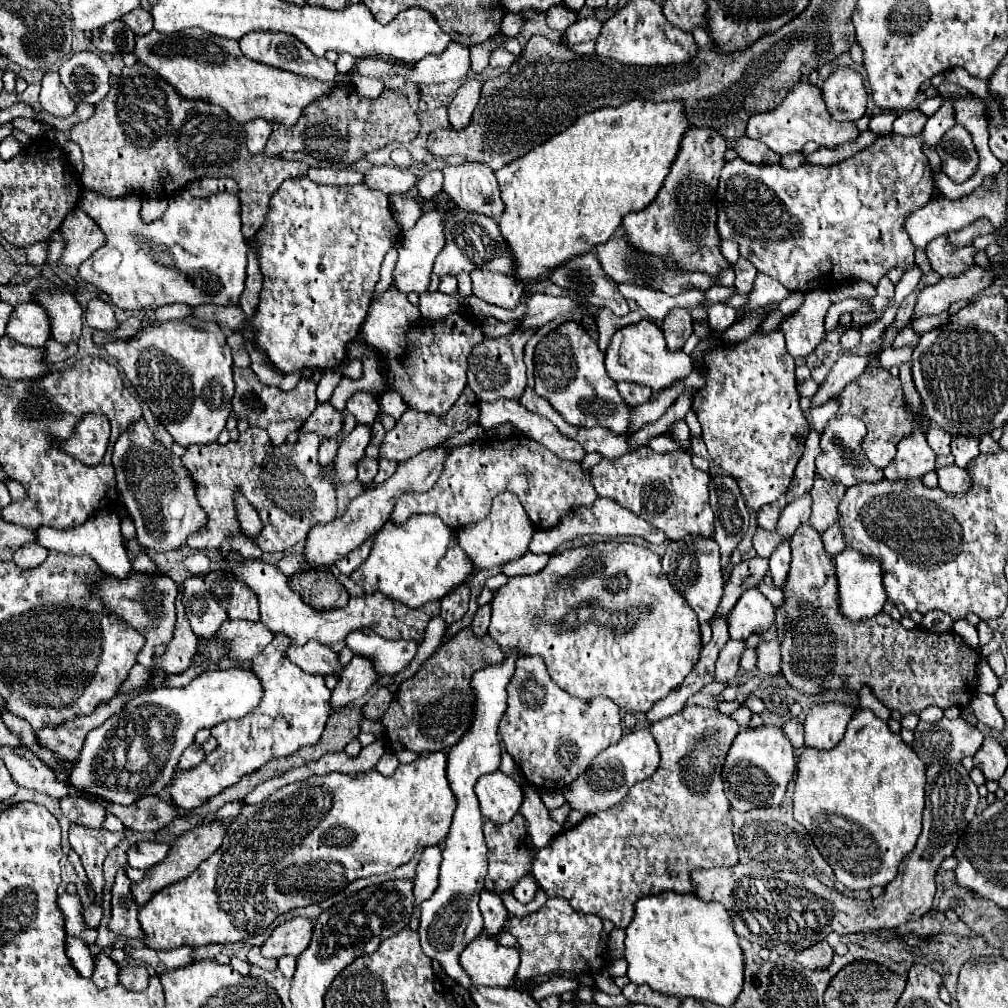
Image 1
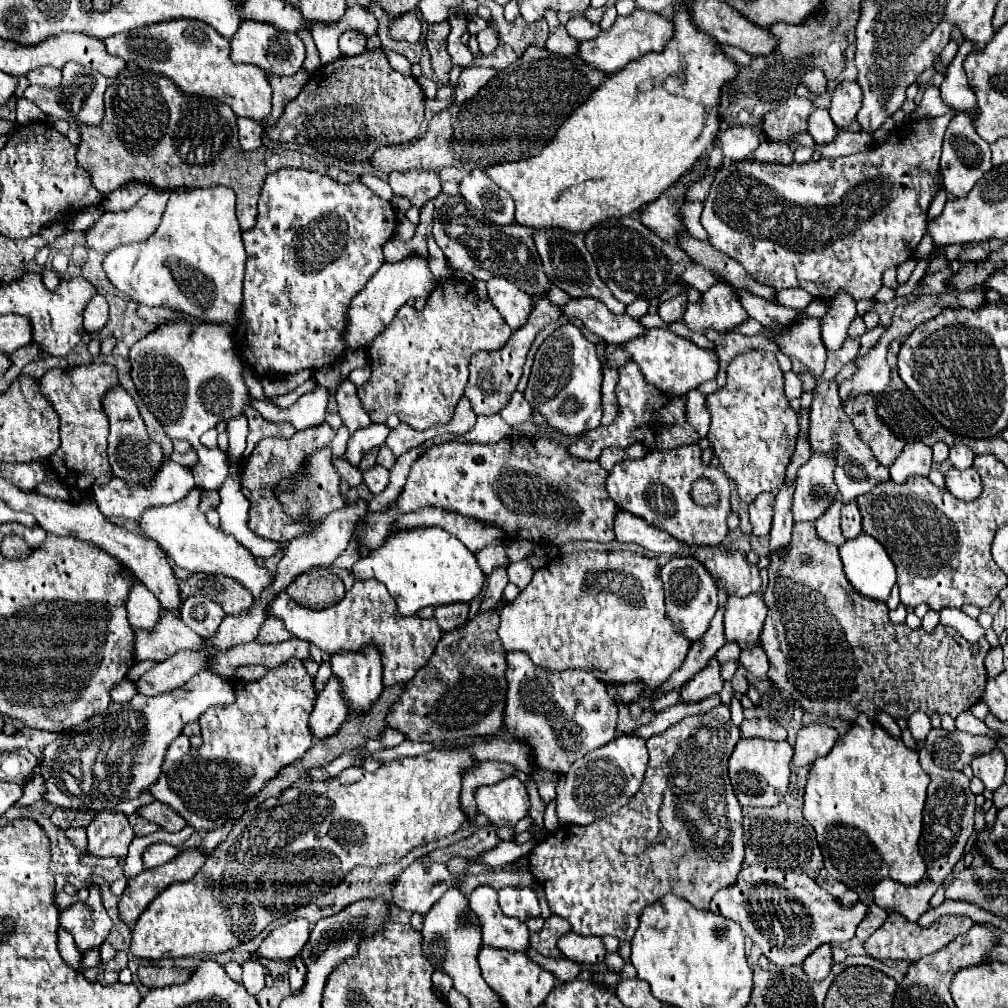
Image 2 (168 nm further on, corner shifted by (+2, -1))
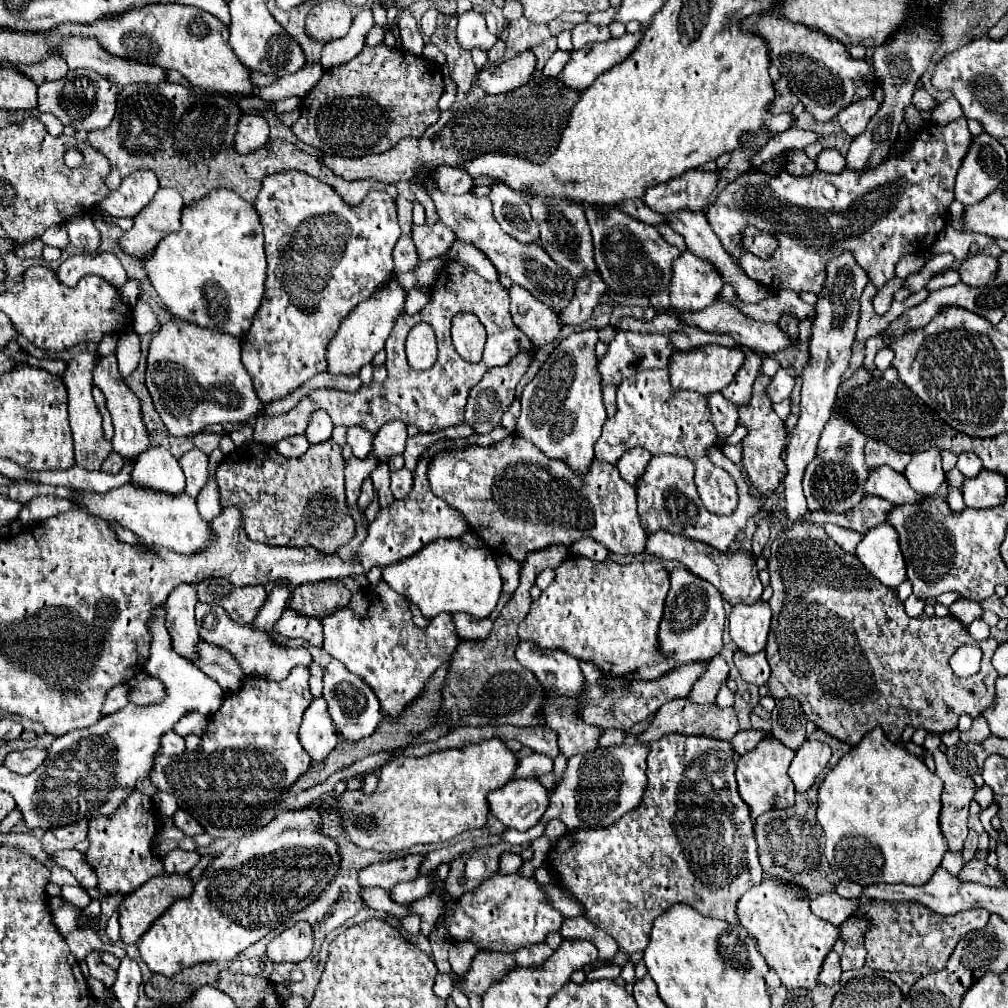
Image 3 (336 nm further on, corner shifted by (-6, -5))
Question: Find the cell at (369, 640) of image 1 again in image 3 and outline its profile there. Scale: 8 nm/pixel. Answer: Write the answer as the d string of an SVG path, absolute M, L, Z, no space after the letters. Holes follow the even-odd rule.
M332 659L324 667L324 699L328 699L328 711L332 711L332 721L336 721L336 731L348 741L356 741L362 737L372 735L372 731L382 721L382 707L376 699L376 693L370 689L370 685L360 679L358 675L350 673L340 661Z

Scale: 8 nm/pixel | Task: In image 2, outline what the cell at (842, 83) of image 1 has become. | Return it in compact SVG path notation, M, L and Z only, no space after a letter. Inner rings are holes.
M842 81L832 93L830 117L836 127L846 129L862 105L862 91L856 81Z

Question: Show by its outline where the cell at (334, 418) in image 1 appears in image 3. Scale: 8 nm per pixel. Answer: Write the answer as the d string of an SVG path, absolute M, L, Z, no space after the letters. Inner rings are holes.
M332 439L310 445L302 457L284 457L274 447L260 443L248 443L224 457L216 471L216 483L220 487L222 507L236 505L244 517L244 529L252 541L266 545L288 547L316 547L322 553L334 553L354 535L354 521L346 507L344 495L344 459L342 449Z

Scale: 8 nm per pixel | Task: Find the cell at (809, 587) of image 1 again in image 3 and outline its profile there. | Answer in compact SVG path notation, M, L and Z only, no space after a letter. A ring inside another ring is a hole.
M800 521L778 535L770 549L768 571L774 595L768 601L772 607L772 627L768 633L766 655L772 667L768 689L774 699L798 699L806 717L816 727L850 745L860 743L874 727L882 727L894 741L900 741L906 727L924 727L930 733L950 731L958 727L960 715L970 715L974 719L992 703L994 681L998 675L990 659L998 647L996 639L990 637L980 641L984 653L982 669L980 673L962 679L952 671L948 661L958 647L972 645L966 627L952 615L942 619L926 615L916 619L908 617L896 591L888 591L888 587L876 583L856 555L842 551L826 535L822 525Z

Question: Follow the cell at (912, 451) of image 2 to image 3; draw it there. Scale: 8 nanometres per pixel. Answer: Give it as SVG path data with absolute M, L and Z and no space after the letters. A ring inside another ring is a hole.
M938 449L918 451L912 455L912 461L908 463L904 471L910 487L918 491L920 495L934 495L938 487L946 481L942 471L942 459Z

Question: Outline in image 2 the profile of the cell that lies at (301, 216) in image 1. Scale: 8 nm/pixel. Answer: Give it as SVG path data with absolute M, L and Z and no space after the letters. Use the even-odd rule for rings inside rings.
M280 169L276 173L270 173L264 179L260 201L258 201L258 223L254 229L244 231L244 247L248 253L246 263L246 277L244 277L244 305L242 305L242 319L234 335L236 349L244 363L254 369L258 377L266 373L298 373L302 369L322 369L326 365L338 363L338 357L344 353L344 327L346 327L346 309L350 307L350 301L356 297L356 293L368 283L368 279L382 267L384 255L382 245L394 235L396 229L396 211L392 203L380 199L376 193L372 193L364 183L348 183L342 185L326 175L304 171L304 169Z

